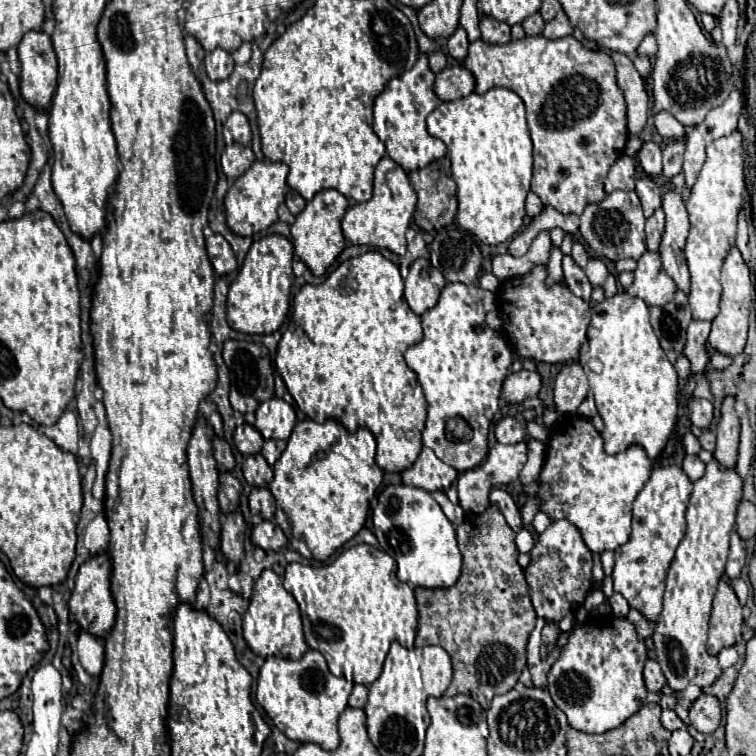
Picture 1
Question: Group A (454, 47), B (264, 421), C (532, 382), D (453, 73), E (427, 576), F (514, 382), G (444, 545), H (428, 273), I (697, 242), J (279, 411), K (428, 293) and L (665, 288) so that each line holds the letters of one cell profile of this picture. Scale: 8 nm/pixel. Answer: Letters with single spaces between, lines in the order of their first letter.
A
B J
C F
D
E G
H K
I
L

